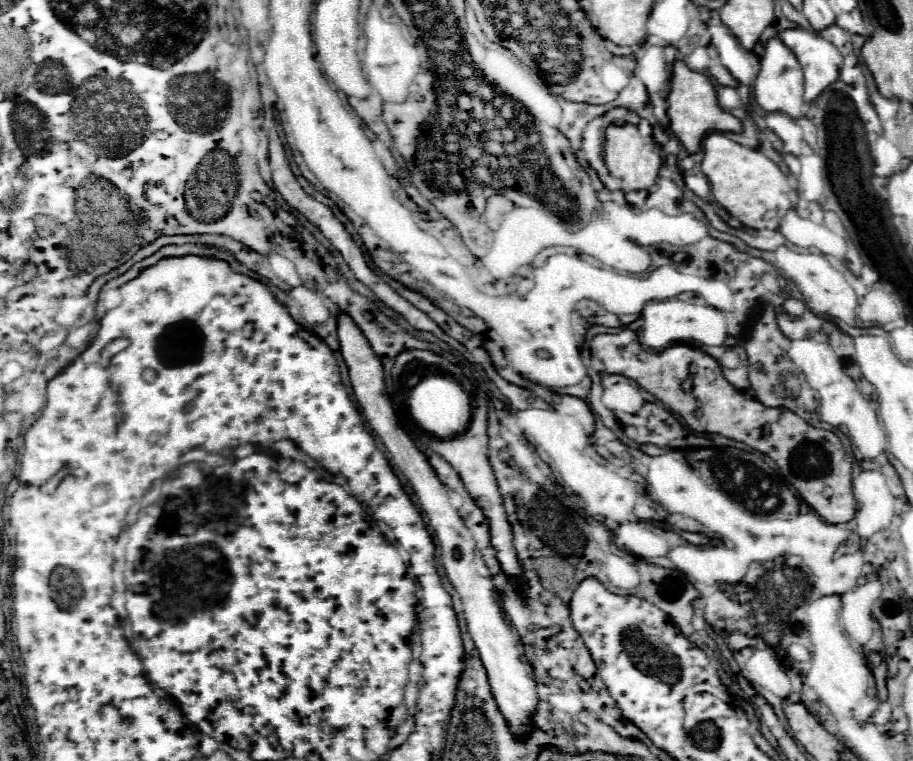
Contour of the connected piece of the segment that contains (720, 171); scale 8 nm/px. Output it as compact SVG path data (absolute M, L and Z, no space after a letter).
M712 132L704 140L702 172L710 180L716 202L734 218L738 218L746 228L776 230L780 220L792 208L790 184L782 170L760 150L750 150L720 132Z

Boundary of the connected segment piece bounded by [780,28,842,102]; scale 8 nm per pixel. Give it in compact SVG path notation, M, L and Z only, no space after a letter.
M790 28L780 34L782 42L796 54L804 70L804 100L814 102L832 82L838 80L842 54L834 44L802 28Z

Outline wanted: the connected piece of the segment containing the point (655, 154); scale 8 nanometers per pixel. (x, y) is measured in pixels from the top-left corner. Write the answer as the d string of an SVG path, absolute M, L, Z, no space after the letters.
M610 124L606 128L606 144L604 144L604 160L612 176L622 180L622 190L632 192L632 190L646 190L650 188L656 178L658 170L664 164L664 152L662 146L652 138L652 136L640 136L638 128L634 124Z

